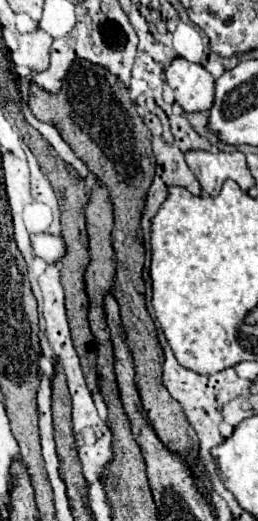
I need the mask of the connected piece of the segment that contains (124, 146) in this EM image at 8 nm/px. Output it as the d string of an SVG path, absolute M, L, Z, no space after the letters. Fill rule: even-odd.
M87 60L73 62L57 94L45 92L41 86L31 82L27 104L35 118L55 124L63 140L75 150L75 154L87 164L87 168L109 188L111 202L115 208L115 226L111 240L117 258L113 296L119 302L121 324L127 336L127 346L131 348L133 354L135 384L143 402L143 410L151 420L157 436L163 440L163 444L167 444L169 450L185 454L187 458L195 458L191 462L191 468L195 468L197 450L199 450L195 432L191 432L191 426L187 424L181 404L175 398L171 398L171 394L161 382L163 352L159 348L155 336L155 324L145 308L145 296L143 296L145 282L141 270L143 270L145 248L143 248L139 220L141 220L141 210L147 190L155 174L151 134L143 124L141 116L137 114L137 108L129 98L125 84L107 68L91 64Z

